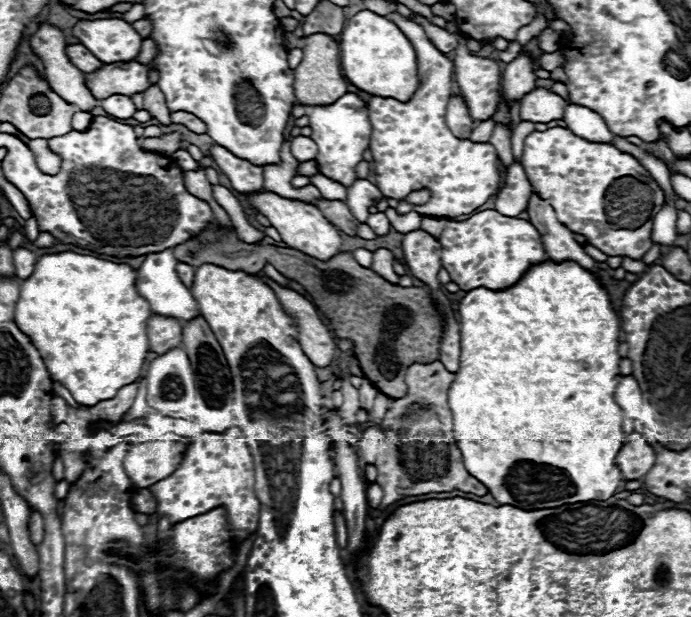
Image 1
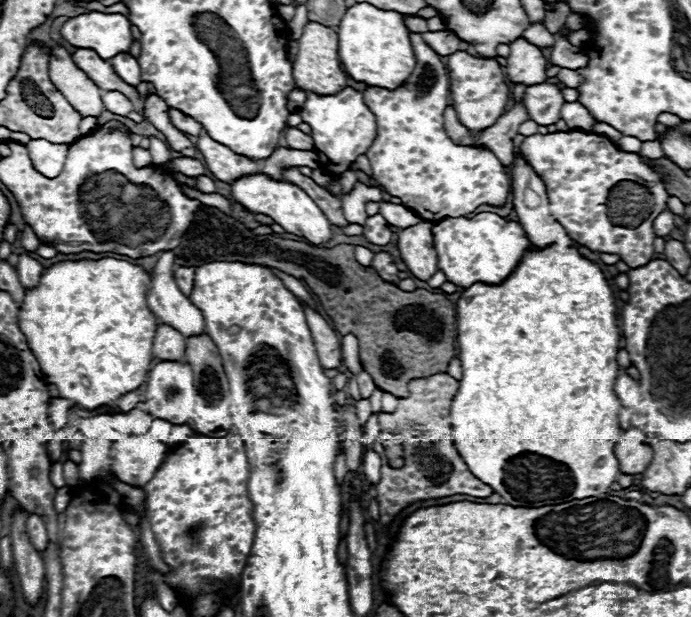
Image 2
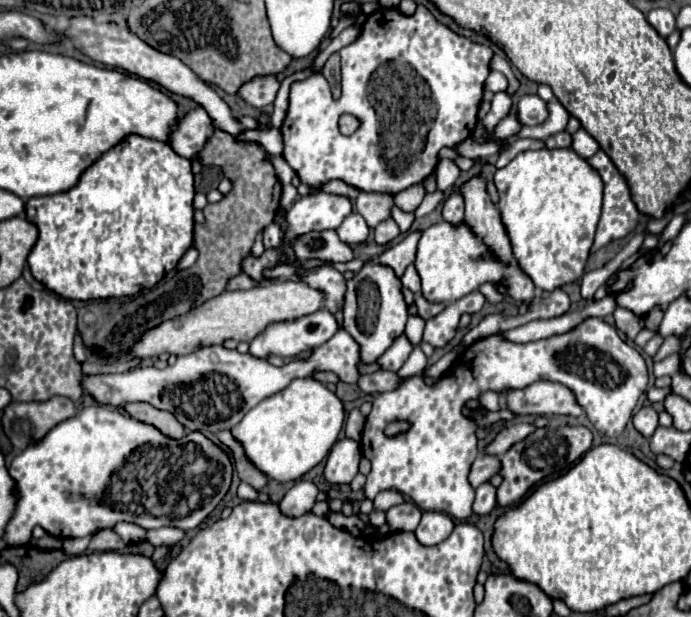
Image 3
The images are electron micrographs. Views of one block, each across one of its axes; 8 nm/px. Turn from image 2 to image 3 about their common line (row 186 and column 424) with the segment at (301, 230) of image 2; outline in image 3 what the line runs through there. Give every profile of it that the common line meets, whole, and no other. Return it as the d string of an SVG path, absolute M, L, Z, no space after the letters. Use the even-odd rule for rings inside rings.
M444 222L434 224L422 232L414 266L420 276L422 296L432 304L452 304L462 296L478 290L480 284L500 280L500 276L508 276L508 294L514 300L520 300L528 306L536 296L536 288L532 280L528 280L528 276L524 276L524 272L520 272L518 266L504 268L504 264L496 264L496 260L488 260L488 252L484 252L484 244L480 244L480 240L476 240L476 236L468 232L468 228L448 228L448 224Z

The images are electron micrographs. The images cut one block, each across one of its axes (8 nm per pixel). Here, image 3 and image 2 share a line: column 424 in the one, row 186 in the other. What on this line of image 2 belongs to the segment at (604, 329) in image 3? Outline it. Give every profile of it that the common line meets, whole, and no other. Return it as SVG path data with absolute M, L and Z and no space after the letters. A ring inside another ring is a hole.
M412 32L412 48L416 54L416 66L410 74L410 78L396 88L394 92L388 92L380 86L366 86L364 90L364 102L366 106L376 114L378 124L378 136L376 142L368 148L366 156L372 166L372 178L386 188L388 194L402 200L402 206L414 210L420 218L438 222L446 216L466 216L474 212L478 206L504 206L510 194L510 176L506 166L498 162L498 158L484 148L472 148L472 146L458 146L454 144L446 130L442 112L448 106L448 70L440 60L440 54L436 54L424 40L422 34Z

